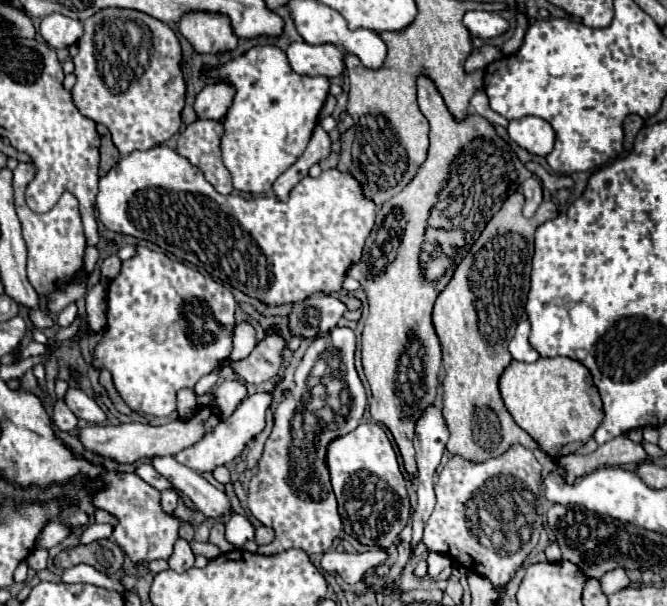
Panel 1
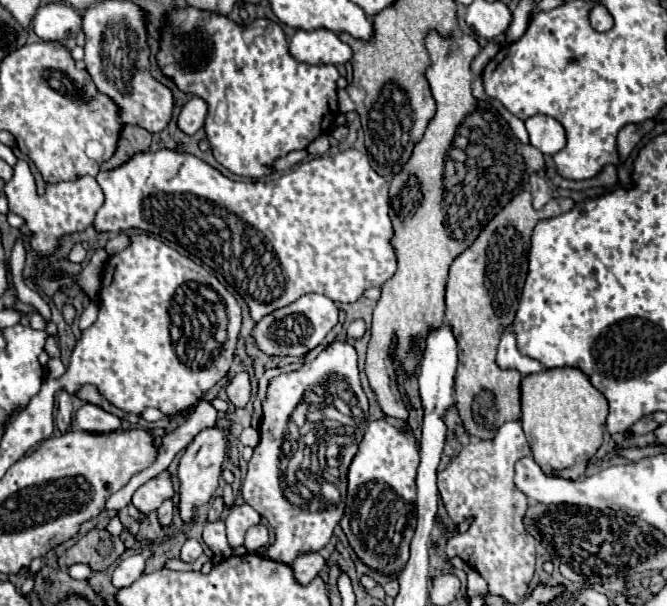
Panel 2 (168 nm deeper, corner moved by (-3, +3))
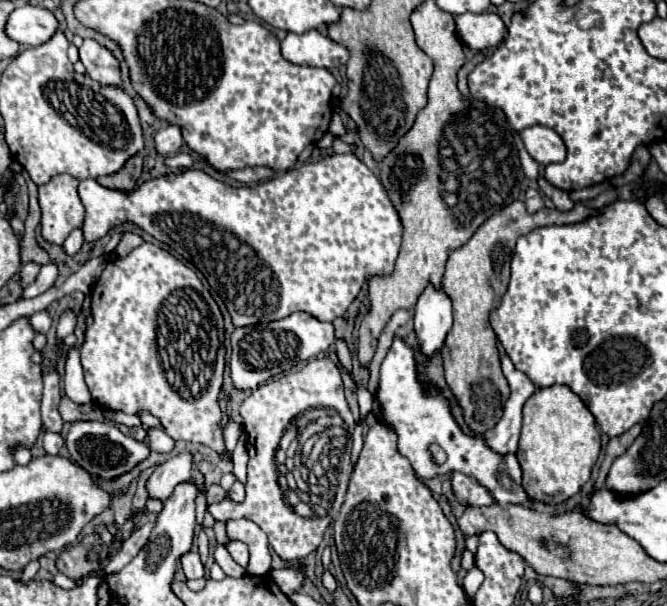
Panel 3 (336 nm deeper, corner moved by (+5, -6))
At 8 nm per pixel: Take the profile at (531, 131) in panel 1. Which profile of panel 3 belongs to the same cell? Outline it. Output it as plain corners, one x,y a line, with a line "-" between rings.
532,125
520,133
526,151
530,157
540,165
560,163
566,159
566,147
564,141
556,131
544,125

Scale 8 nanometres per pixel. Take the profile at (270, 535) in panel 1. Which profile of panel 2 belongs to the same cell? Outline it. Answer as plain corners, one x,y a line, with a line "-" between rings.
264,524
248,528
246,540
244,540
244,546
248,548
248,552
254,552
258,546
266,546
266,544
268,544
268,530

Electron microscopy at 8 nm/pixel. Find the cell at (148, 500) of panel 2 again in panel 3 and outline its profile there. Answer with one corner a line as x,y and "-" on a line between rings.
190,453
176,455
172,459
164,461
162,465
158,465
154,469
154,473
150,475
150,479
146,481
148,499
158,499
164,503
178,483
192,479
190,469
192,469
192,455

